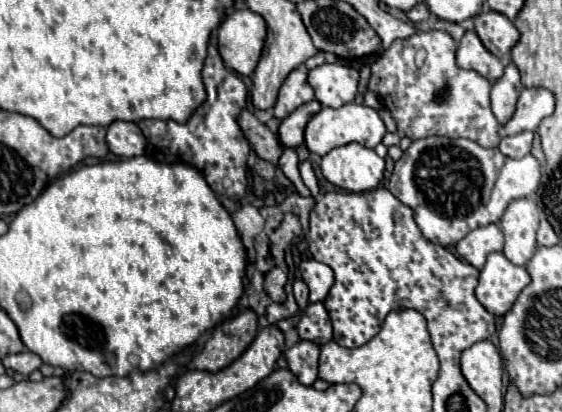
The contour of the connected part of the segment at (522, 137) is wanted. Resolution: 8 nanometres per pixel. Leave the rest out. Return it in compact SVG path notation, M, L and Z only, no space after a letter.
M521 132L515 136L501 138L499 150L509 158L523 158L525 154L531 152L531 142L533 142L533 132Z

